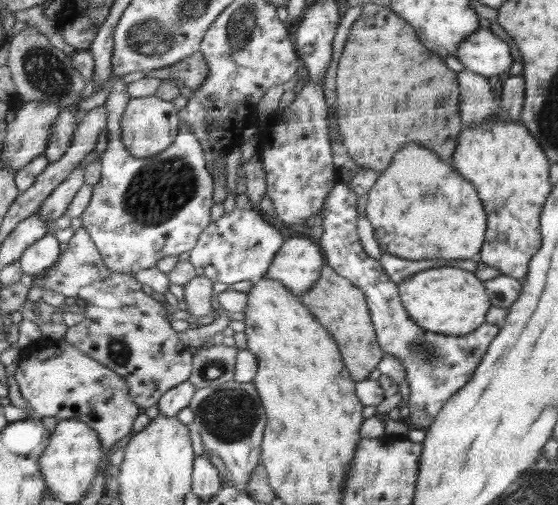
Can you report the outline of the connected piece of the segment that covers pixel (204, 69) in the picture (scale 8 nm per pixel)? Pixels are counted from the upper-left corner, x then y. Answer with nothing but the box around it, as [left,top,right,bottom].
[146,52,208,89]

